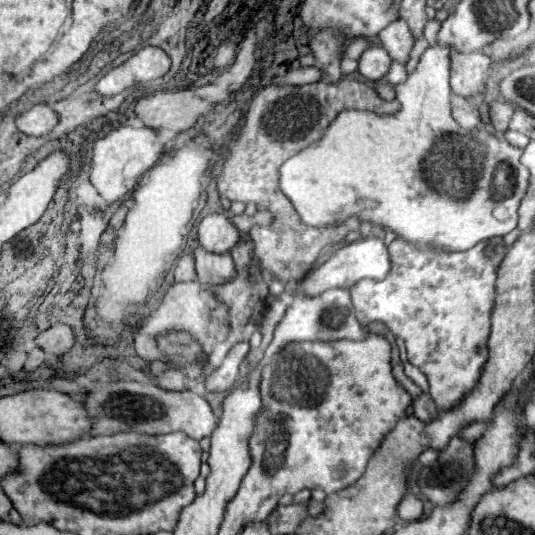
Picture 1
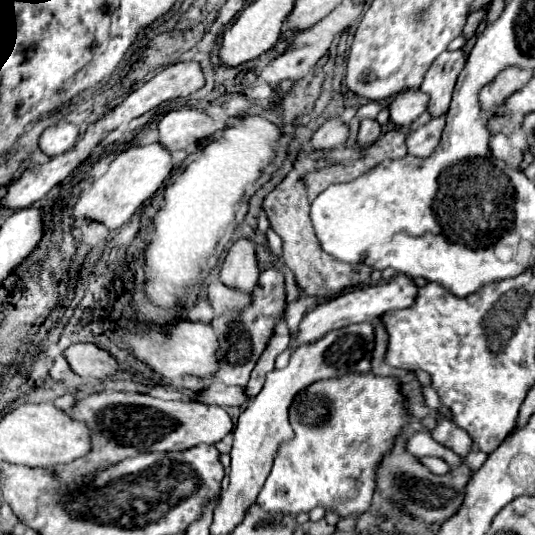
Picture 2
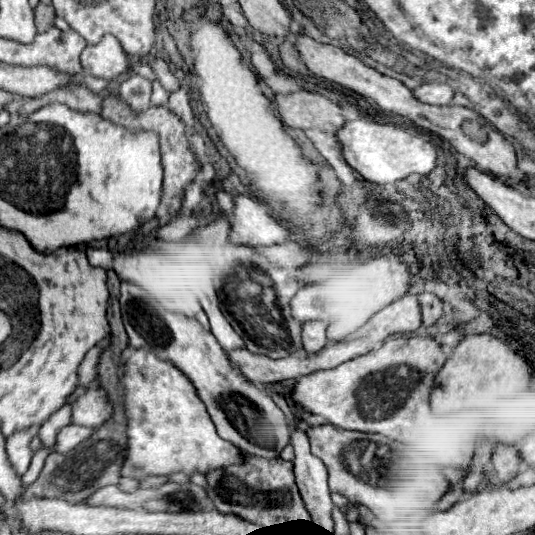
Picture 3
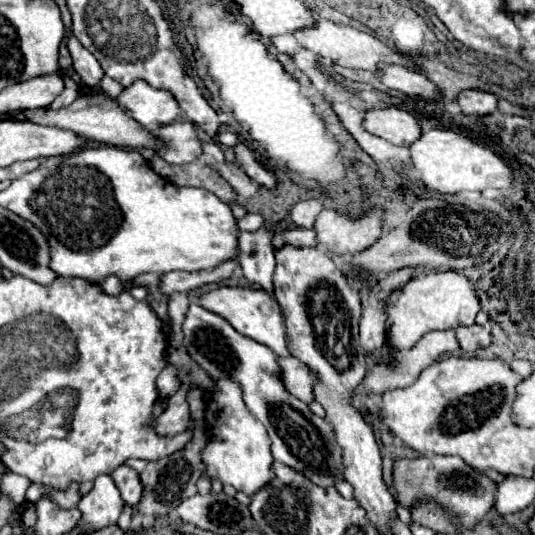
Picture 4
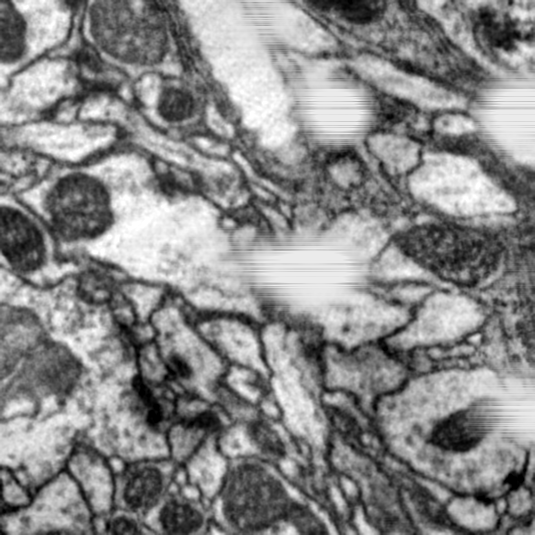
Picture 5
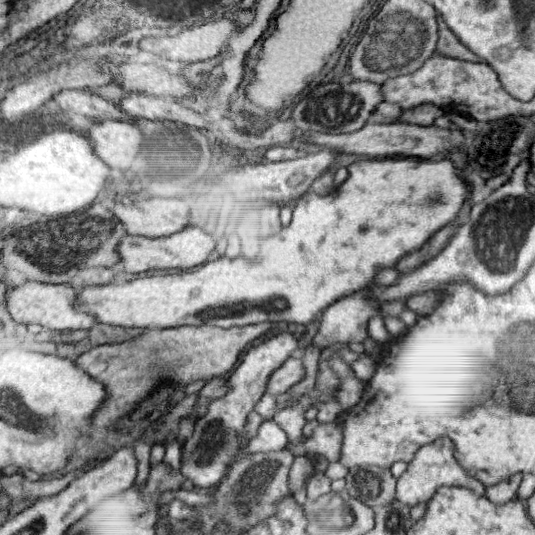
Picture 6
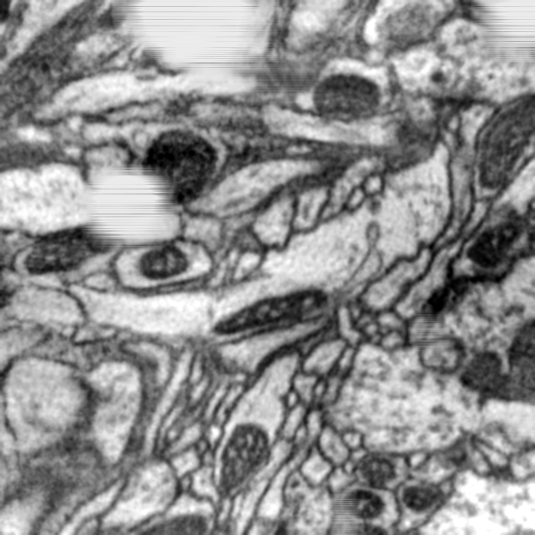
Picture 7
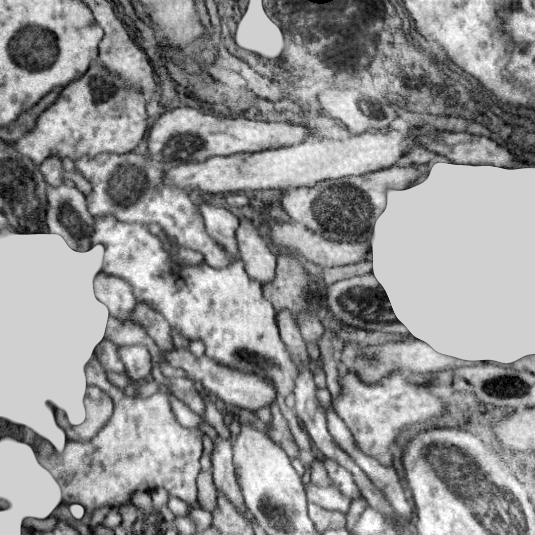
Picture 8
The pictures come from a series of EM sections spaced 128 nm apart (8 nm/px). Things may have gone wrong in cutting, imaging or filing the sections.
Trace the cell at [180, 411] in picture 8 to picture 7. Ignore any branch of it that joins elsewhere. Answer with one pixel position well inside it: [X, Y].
[304, 385]

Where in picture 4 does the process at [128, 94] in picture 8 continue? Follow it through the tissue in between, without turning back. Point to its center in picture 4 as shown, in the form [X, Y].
[40, 92]

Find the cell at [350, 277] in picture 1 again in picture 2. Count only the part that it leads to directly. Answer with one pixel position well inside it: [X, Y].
[367, 305]

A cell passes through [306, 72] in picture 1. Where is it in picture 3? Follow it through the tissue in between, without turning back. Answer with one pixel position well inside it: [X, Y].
[177, 101]

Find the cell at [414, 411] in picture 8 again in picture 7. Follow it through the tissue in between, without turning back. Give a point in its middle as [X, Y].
[162, 357]

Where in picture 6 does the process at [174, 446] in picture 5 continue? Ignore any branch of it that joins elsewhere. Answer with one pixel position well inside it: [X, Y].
[271, 437]

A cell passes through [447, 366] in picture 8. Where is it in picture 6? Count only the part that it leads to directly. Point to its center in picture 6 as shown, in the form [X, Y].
[332, 243]

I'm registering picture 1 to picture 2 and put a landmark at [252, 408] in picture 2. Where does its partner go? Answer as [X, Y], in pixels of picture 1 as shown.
[229, 390]

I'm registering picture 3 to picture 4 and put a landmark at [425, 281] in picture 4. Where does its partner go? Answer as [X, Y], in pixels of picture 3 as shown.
[374, 264]

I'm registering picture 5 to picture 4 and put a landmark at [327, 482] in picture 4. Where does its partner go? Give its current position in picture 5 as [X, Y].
[288, 483]

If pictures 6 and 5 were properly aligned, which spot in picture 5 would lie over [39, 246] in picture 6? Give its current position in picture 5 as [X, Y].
[489, 252]

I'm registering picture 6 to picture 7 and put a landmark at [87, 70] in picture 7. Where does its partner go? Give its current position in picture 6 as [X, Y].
[80, 47]

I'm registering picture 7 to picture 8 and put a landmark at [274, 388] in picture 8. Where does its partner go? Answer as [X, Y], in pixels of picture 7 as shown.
[250, 340]

